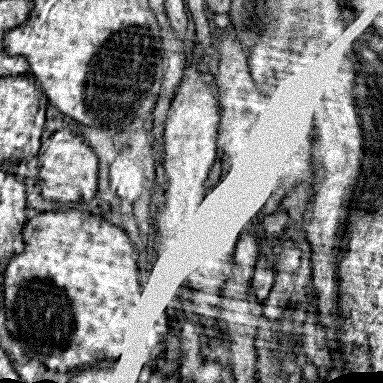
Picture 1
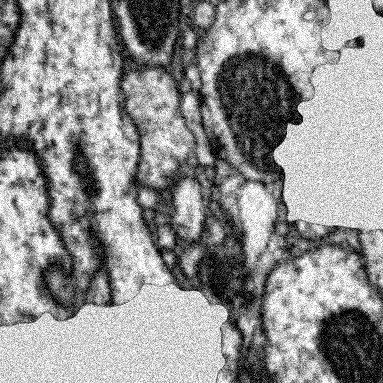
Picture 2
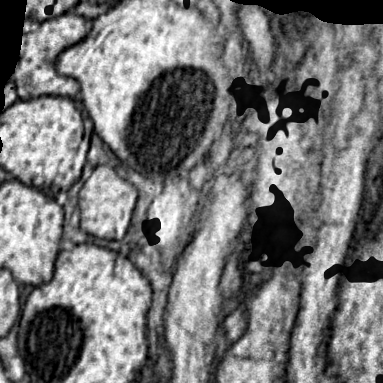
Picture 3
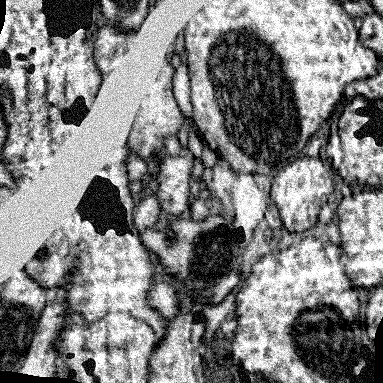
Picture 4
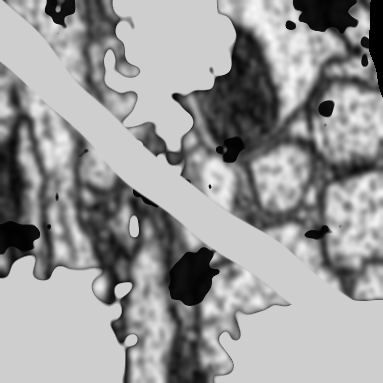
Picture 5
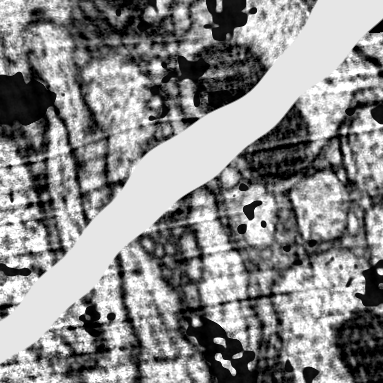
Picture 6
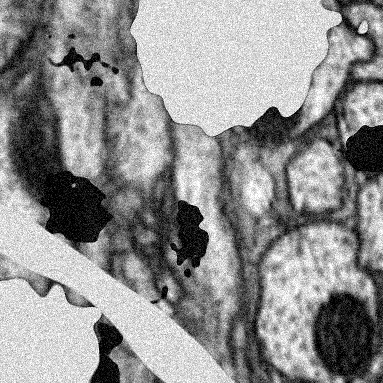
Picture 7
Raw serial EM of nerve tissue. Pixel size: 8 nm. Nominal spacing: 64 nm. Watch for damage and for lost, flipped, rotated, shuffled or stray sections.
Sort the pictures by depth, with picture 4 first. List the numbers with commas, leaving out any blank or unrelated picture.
4, 2, 5, 6, 3, 7, 1

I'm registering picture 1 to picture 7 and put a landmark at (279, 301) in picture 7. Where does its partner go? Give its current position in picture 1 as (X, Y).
(118, 287)

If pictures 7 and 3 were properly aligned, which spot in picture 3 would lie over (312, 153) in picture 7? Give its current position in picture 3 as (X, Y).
(111, 179)

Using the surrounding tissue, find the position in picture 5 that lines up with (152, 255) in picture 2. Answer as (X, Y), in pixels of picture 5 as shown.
(90, 250)

